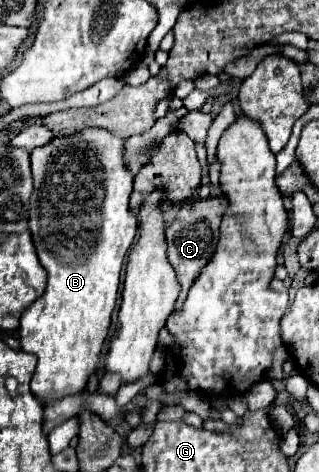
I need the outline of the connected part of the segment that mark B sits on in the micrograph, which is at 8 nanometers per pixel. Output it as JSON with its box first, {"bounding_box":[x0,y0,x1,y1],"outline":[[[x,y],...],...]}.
{"bounding_box":[19,128,137,402],"outline":[[[87,128],[87,130],[77,130],[71,134],[59,134],[55,136],[51,142],[47,142],[45,146],[33,148],[31,152],[31,172],[33,172],[33,194],[31,194],[31,210],[29,210],[29,232],[33,236],[33,244],[39,256],[41,266],[47,270],[47,288],[45,294],[41,298],[37,298],[23,314],[21,314],[21,326],[19,326],[19,336],[21,336],[21,348],[25,352],[31,352],[37,356],[37,370],[31,378],[31,392],[39,398],[39,402],[49,402],[55,398],[61,398],[65,394],[77,394],[85,388],[87,378],[91,372],[97,370],[97,362],[99,362],[99,352],[103,348],[103,342],[107,338],[109,332],[109,324],[111,324],[111,312],[115,308],[115,300],[117,300],[117,290],[119,290],[119,278],[121,278],[121,268],[123,268],[123,260],[127,250],[131,248],[135,234],[137,234],[137,216],[131,214],[129,210],[129,196],[133,190],[133,176],[129,174],[127,166],[125,166],[125,138],[117,138],[117,134],[111,134],[111,130],[99,130],[99,128]]]}

